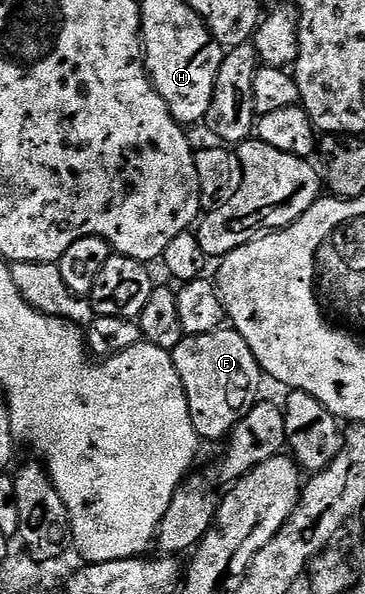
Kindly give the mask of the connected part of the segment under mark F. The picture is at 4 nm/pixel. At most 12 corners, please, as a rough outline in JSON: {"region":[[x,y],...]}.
{"region":[[234,329],[171,356],[200,440],[226,440],[260,398]]}

